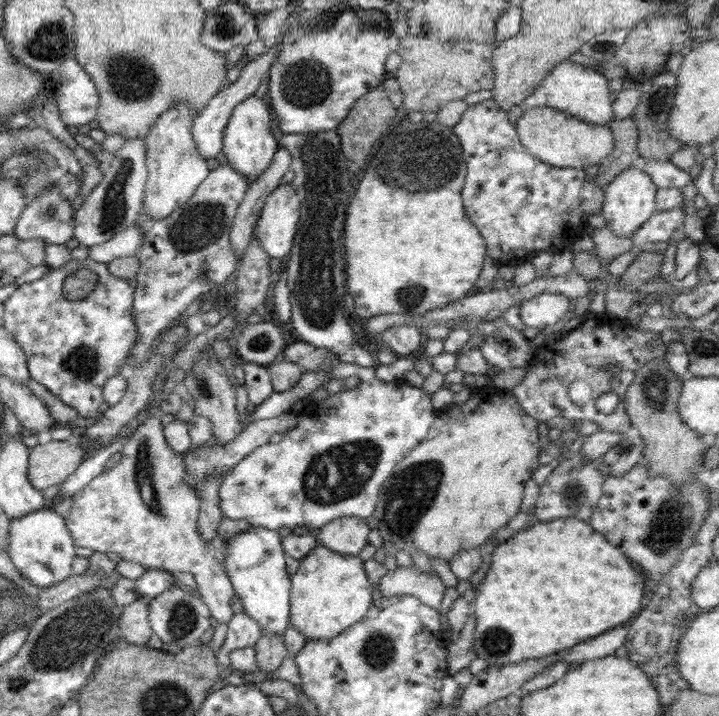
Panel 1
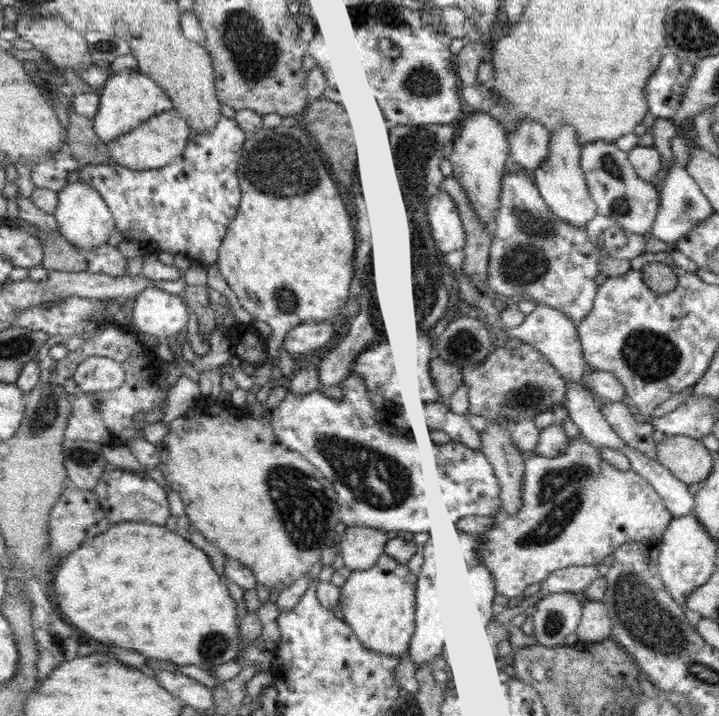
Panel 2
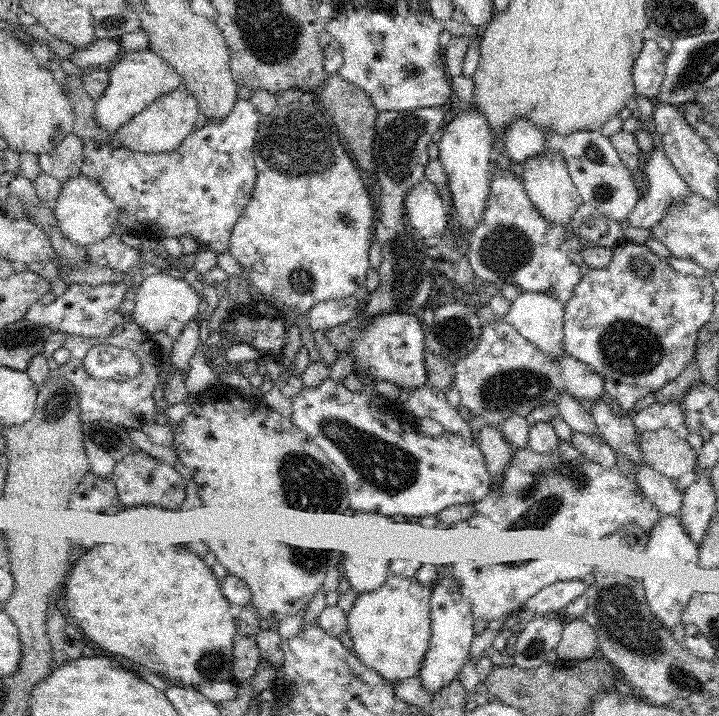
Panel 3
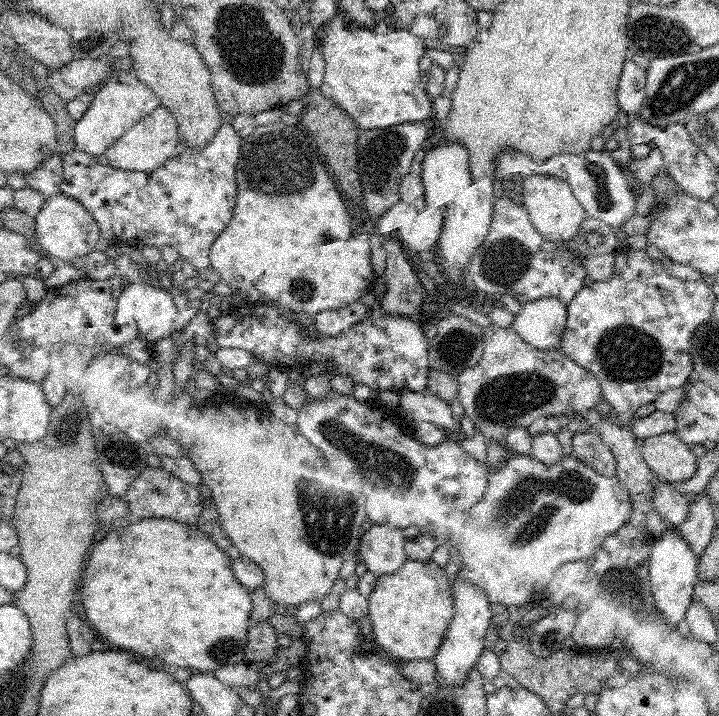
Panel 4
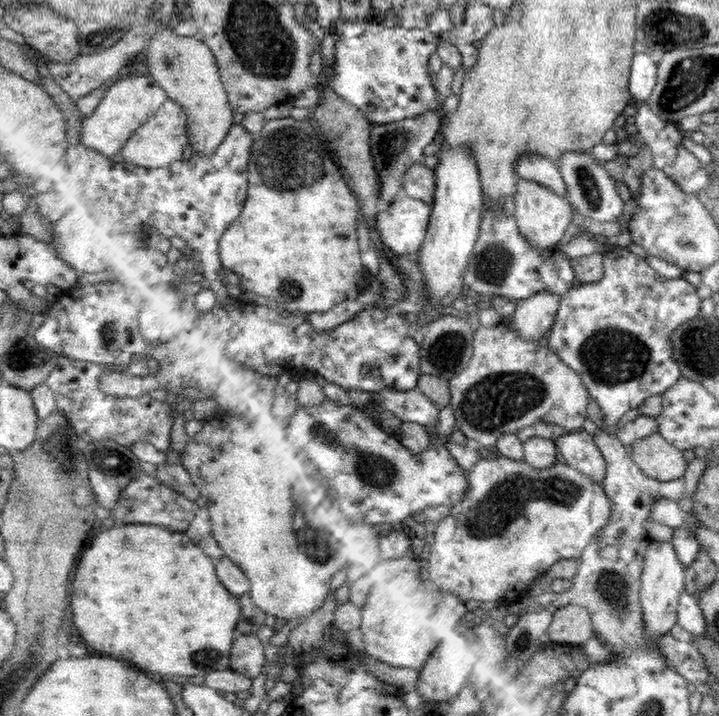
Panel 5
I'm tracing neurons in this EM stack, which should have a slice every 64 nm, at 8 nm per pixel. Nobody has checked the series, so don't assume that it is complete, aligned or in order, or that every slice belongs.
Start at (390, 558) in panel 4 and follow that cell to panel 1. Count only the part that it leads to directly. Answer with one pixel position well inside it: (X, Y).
(346, 536)

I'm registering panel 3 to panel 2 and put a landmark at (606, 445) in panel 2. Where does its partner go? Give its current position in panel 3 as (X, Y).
(591, 437)

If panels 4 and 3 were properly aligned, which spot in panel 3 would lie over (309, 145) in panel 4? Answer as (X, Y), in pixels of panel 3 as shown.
(327, 127)

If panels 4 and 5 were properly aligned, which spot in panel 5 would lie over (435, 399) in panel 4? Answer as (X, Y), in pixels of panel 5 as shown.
(425, 400)

